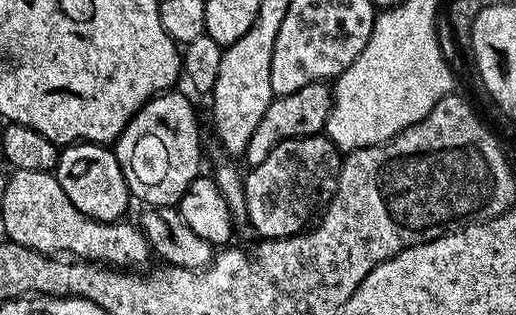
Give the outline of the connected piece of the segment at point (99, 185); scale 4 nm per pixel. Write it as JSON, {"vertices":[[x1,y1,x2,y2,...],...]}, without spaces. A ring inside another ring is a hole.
{"vertices":[[74,142,60,150,60,159,54,171,58,184,62,184,62,192,66,192,70,204,78,208,88,218,95,222,119,222,125,217,130,203,126,176,122,176,122,168,116,159,115,149,99,142]]}

